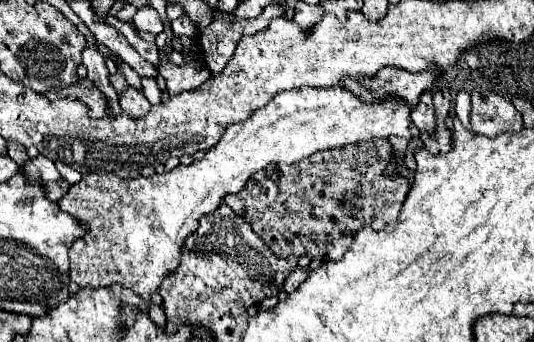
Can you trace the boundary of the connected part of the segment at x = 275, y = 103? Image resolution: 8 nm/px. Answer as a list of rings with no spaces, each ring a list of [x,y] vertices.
[[[343,86],[299,88],[279,92],[267,106],[255,110],[247,120],[227,126],[221,140],[205,152],[205,158],[195,160],[189,166],[179,164],[169,172],[155,176],[139,176],[133,180],[117,178],[113,172],[93,172],[89,176],[83,176],[59,200],[59,208],[63,212],[69,212],[75,220],[81,220],[87,226],[87,232],[77,238],[69,248],[69,278],[81,288],[107,288],[113,284],[121,284],[127,286],[131,292],[139,294],[139,298],[149,304],[151,294],[157,292],[161,282],[175,272],[183,242],[189,234],[197,230],[199,218],[217,210],[223,196],[237,194],[245,186],[249,176],[253,176],[257,170],[263,170],[267,164],[295,164],[315,154],[317,150],[329,150],[345,146],[349,142],[389,136],[401,136],[411,140],[409,124],[411,106],[399,96],[389,96],[367,104],[361,96],[353,94]]]

